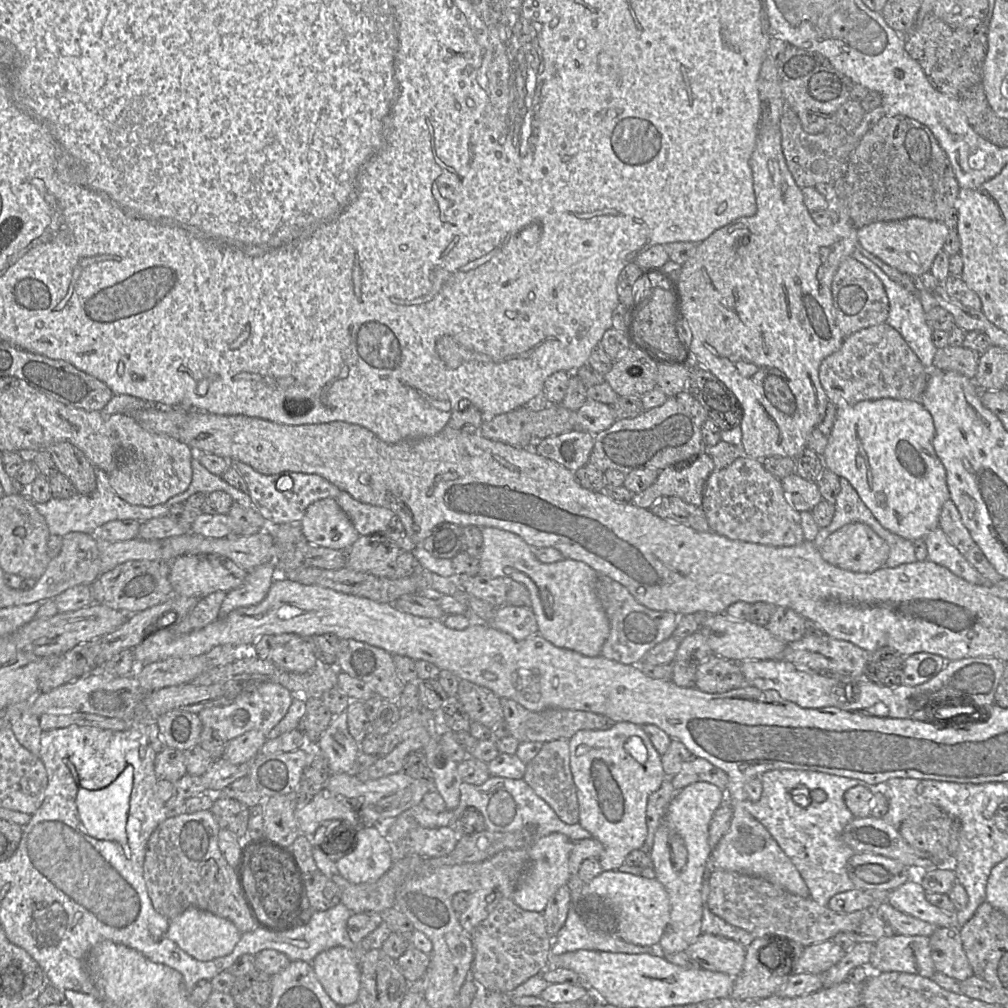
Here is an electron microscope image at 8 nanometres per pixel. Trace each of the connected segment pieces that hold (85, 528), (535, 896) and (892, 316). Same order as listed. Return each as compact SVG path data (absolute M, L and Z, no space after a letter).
M94 466L96 474L96 489L88 495L76 493L67 499L52 497L45 503L35 503L35 508L44 517L50 534L64 536L70 532L83 532L96 536L97 529L112 520L133 519L141 522L152 518L168 515L169 508L166 503L156 506L132 505L120 498L109 484L108 474L99 467Z
M558 832L551 833L533 843L529 848L529 861L527 868L517 884L511 899L524 910L542 913L549 899L560 887L566 885L571 877L569 870L569 856L572 847L573 842L564 834Z
M853 252L851 256L872 271L882 282L889 301L889 311L886 323L899 332L924 367L927 369L934 367L933 359L937 348L932 342L933 330L926 322L925 312L922 308L919 296L911 293L891 280L876 264L873 262L871 263L860 254Z

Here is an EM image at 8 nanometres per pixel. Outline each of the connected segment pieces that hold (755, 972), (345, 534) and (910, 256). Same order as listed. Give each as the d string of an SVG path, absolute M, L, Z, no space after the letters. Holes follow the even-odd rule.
M766 935L759 938L754 938L749 946L745 948L745 960L741 972L734 978L734 984L730 998L735 1000L746 999L760 999L767 998L772 995L776 995L781 986L787 981L787 979L793 975L793 967L796 961L800 958L804 946L797 942L789 941L775 935ZM789 943L791 950L789 953L785 953L785 947L782 947L782 962L777 968L769 968L764 965L759 959L759 953L763 948L769 944Z
M333 498L312 503L299 523L303 542L347 551L360 537L352 522Z
M910 217L899 221L880 221L857 230L858 243L882 261L912 278L930 272L937 254L943 250L950 229L936 220Z

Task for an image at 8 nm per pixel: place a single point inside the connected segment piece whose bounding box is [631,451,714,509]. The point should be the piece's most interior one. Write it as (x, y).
(686, 481)

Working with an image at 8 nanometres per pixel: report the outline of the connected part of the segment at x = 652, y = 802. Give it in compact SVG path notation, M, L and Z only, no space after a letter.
M667 778L664 780L660 788L657 791L653 792L648 798L646 812L648 836L644 846L641 848L648 854L650 853L653 844L654 834L661 823L669 802L671 801L675 793L676 791L671 783L670 778Z

